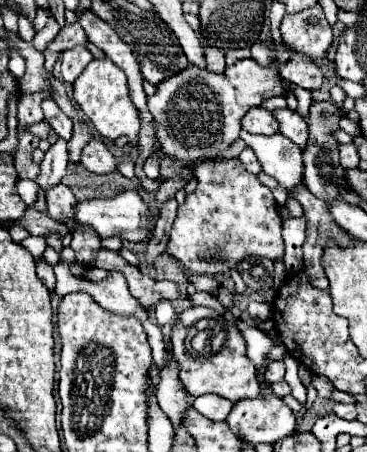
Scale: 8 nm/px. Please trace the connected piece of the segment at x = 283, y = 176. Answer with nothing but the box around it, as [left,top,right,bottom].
[240,131,302,195]

